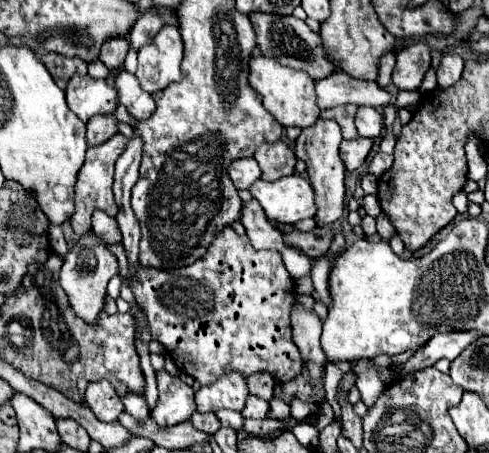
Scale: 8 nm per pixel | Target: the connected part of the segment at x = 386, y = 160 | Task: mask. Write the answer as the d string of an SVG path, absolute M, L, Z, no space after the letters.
M379 151L375 155L369 166L369 172L379 177L381 176L381 174L385 173L387 170L389 170L389 168L391 168L393 162L394 162L393 155L385 154Z

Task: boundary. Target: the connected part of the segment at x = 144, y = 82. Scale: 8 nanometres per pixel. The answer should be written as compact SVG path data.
M163 26L163 30L153 38L151 44L139 50L137 80L149 94L167 88L171 82L183 78L183 40L175 26Z

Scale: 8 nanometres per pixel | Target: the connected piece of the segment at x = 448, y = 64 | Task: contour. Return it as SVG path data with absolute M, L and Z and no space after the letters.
M451 54L443 56L441 58L441 64L437 68L437 86L439 88L453 86L459 80L461 72L463 72L463 58L451 56Z

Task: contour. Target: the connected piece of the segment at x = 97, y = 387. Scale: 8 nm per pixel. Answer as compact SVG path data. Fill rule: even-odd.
M105 380L93 382L87 386L85 404L101 422L113 422L123 412L121 398L117 398L117 392L113 390L113 386L109 386L109 382Z

